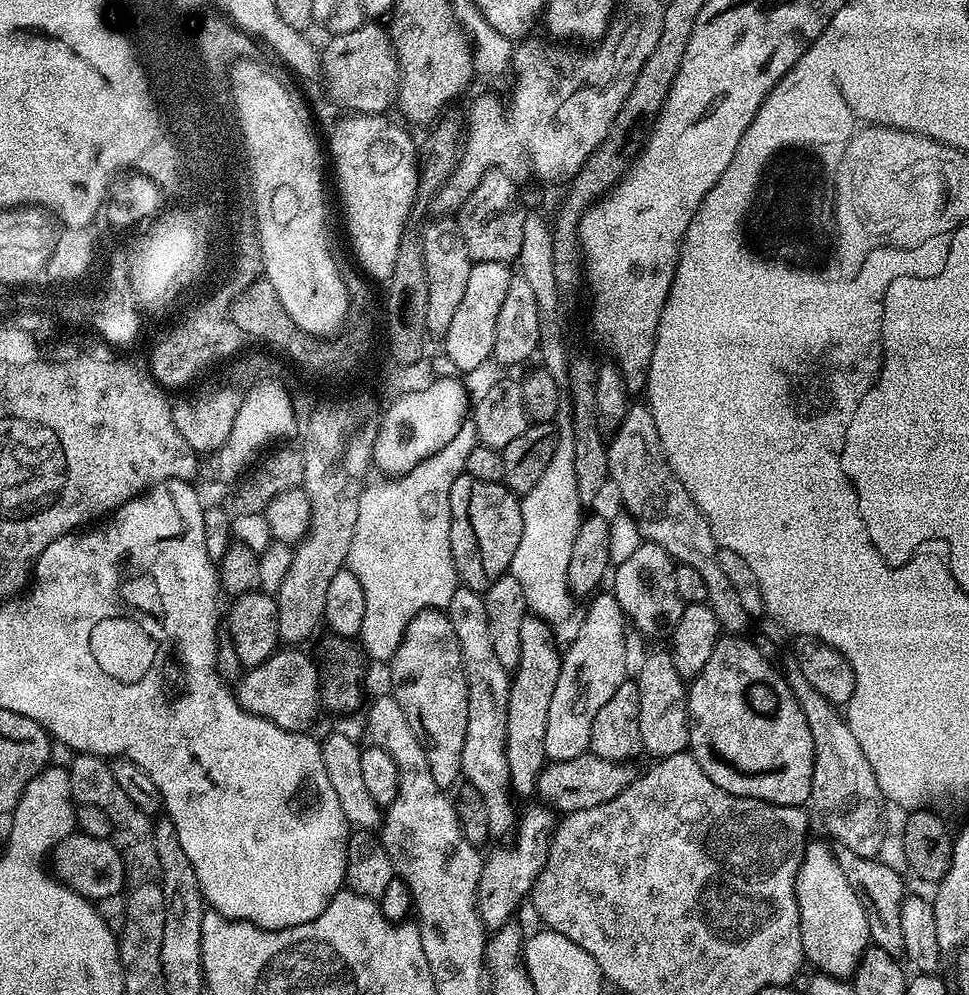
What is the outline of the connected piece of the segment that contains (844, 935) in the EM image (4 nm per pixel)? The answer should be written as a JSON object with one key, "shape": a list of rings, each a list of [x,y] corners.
{"shape":[[[812,838],[804,845],[804,857],[796,875],[796,901],[805,961],[827,976],[851,977],[862,954],[870,947],[870,926],[858,894],[854,894],[854,886],[846,882],[846,874],[838,866],[831,843],[823,844]]]}

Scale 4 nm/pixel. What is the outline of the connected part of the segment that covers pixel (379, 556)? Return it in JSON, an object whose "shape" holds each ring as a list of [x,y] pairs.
{"shape":[[[466,422],[458,434],[454,434],[454,438],[442,446],[442,450],[418,462],[414,470],[404,476],[385,479],[385,484],[369,483],[358,498],[358,522],[354,522],[354,538],[350,538],[346,566],[354,578],[362,582],[362,594],[366,594],[366,618],[362,618],[358,644],[369,661],[391,661],[414,614],[427,608],[447,609],[454,596],[458,577],[450,550],[450,486],[454,486],[459,476],[465,475],[466,458],[476,443],[474,426]]]}

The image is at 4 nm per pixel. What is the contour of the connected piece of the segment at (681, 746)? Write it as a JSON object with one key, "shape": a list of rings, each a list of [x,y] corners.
{"shape":[[[671,651],[652,652],[640,664],[640,673],[634,676],[638,686],[638,734],[642,734],[641,749],[652,758],[673,756],[689,751],[688,688],[674,670]]]}

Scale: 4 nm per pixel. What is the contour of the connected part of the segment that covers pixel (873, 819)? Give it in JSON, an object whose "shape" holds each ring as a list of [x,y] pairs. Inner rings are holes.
{"shape":[[[788,668],[782,674],[798,706],[802,706],[802,714],[806,716],[806,726],[810,726],[810,738],[814,738],[814,774],[812,775],[811,807],[816,807],[822,823],[828,827],[828,832],[839,843],[844,844],[854,854],[867,860],[879,857],[884,848],[884,808],[886,801],[882,790],[878,786],[878,778],[874,778],[874,770],[870,770],[870,762],[866,762],[866,754],[862,754],[862,746],[858,746],[858,738],[850,730],[847,719],[842,715],[841,709],[832,704],[802,674],[800,668]]]}

